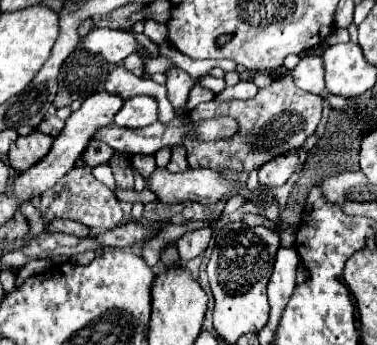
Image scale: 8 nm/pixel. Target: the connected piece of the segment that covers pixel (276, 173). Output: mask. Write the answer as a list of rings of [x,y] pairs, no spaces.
[[[287,152],[285,156],[277,156],[277,160],[269,160],[259,168],[259,184],[261,186],[281,186],[285,184],[299,164],[297,152]]]

